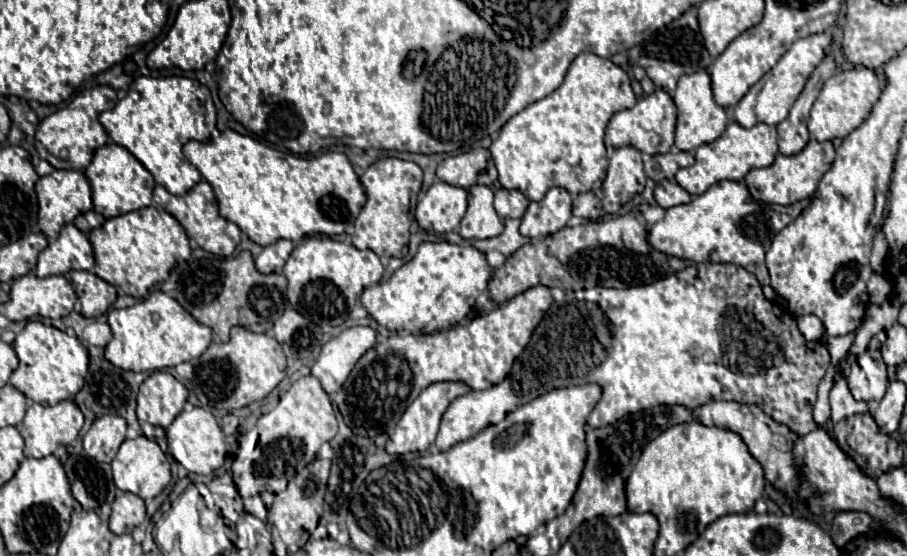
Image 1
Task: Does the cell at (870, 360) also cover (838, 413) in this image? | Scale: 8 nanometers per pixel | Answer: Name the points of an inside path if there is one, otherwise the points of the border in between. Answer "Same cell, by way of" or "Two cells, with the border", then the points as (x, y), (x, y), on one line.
Two cells, with the border (845, 378), (847, 380), (848, 388), (849, 391), (852, 393), (852, 396), (854, 396), (854, 398), (857, 401), (864, 401), (870, 404)

